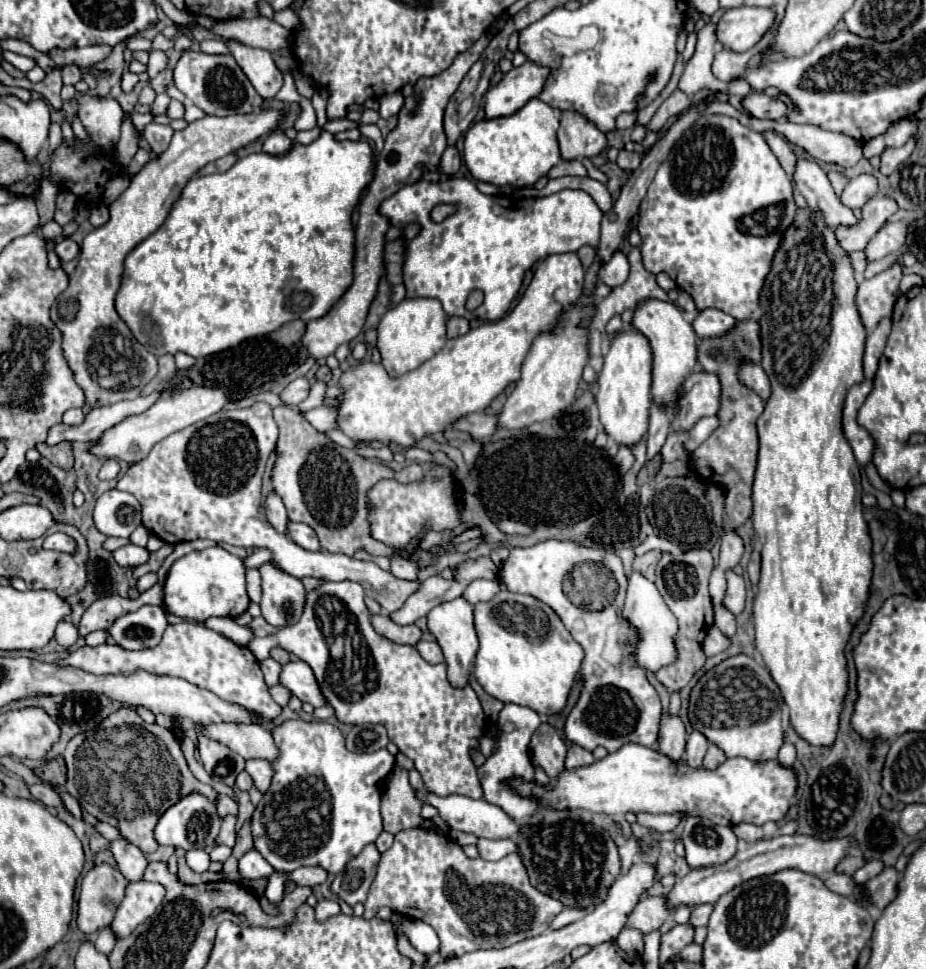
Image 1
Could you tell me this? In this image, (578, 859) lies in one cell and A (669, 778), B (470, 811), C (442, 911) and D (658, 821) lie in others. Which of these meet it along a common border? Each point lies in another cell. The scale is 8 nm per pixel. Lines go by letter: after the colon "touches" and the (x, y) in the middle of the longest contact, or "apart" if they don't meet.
A: touches (571, 808)
B: touches (519, 830)
C: touches (536, 887)
D: apart

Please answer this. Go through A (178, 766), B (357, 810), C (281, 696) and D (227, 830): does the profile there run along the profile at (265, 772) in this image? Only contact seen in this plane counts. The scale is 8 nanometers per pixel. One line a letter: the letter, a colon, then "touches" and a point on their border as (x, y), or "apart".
A: apart
B: touches (271, 778)
C: apart
D: apart

